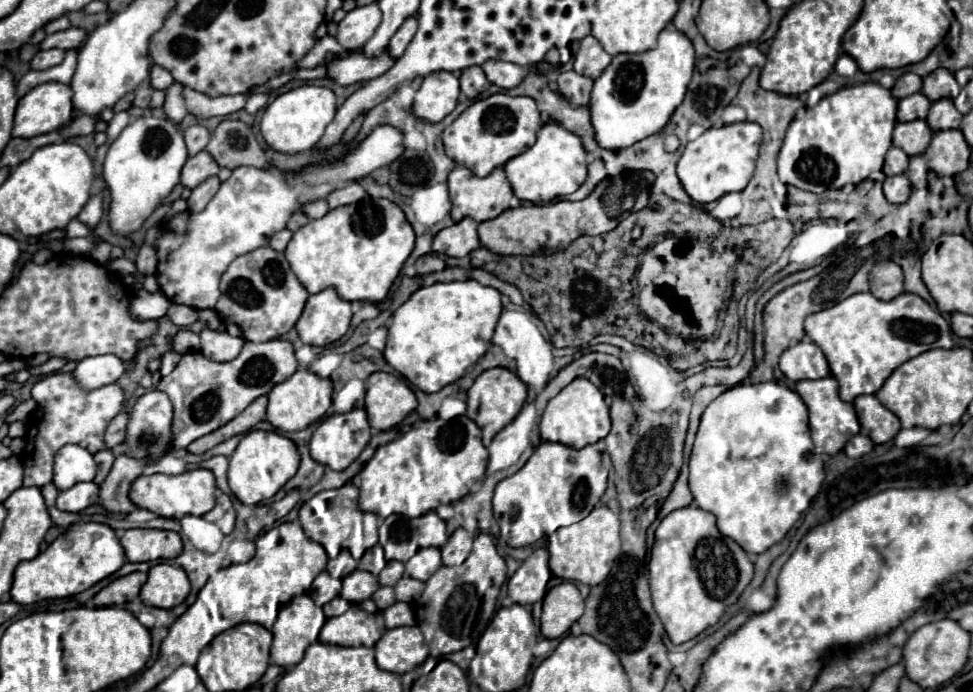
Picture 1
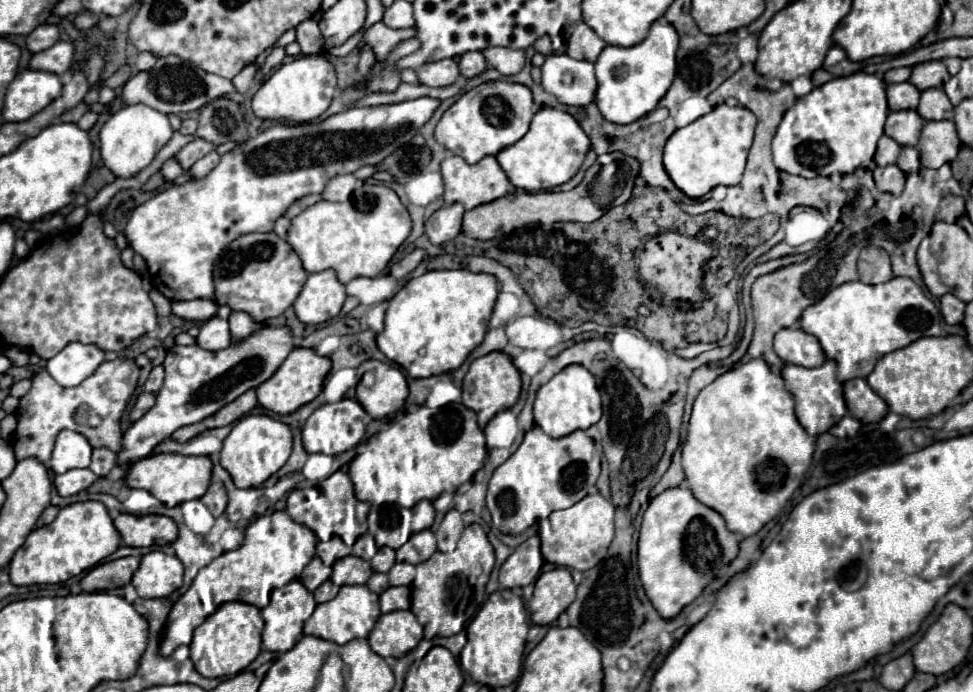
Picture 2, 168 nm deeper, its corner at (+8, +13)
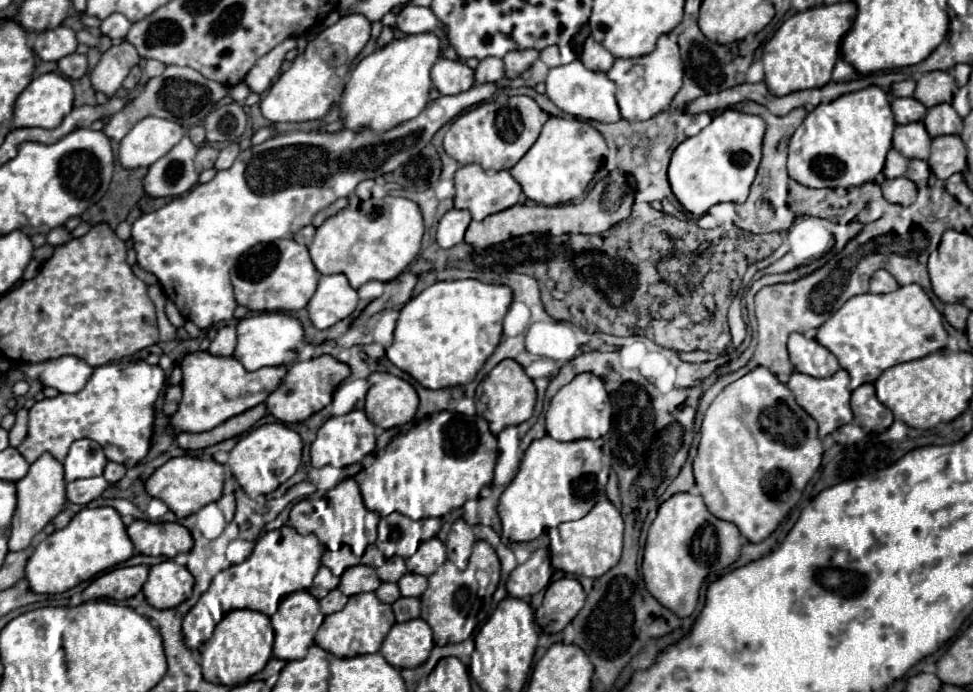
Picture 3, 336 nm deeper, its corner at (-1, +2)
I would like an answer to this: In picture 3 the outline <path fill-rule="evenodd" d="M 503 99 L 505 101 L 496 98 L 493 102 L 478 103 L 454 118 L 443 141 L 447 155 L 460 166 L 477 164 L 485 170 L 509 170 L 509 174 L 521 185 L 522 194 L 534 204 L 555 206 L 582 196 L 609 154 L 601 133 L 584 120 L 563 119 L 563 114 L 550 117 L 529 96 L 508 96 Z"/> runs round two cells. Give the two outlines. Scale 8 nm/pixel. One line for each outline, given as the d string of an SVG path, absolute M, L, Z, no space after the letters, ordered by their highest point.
M508 96L503 99L505 101L496 98L493 102L478 103L452 120L444 136L444 151L460 166L477 164L485 170L509 170L539 138L549 114L529 96Z
M563 114L549 116L535 144L509 169L509 174L521 185L522 194L531 203L547 206L567 204L584 194L608 154L603 136L590 122L563 119Z

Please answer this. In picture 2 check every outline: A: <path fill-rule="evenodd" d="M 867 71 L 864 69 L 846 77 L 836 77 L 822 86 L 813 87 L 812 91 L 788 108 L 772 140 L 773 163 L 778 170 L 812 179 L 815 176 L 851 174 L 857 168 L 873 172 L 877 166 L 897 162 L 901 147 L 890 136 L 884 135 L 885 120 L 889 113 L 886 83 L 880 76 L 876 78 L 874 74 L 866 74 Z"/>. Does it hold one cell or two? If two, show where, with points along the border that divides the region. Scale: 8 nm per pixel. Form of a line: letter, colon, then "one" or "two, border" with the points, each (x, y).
A: two, border (883, 134), (877, 140), (873, 155), (873, 160), (877, 165)

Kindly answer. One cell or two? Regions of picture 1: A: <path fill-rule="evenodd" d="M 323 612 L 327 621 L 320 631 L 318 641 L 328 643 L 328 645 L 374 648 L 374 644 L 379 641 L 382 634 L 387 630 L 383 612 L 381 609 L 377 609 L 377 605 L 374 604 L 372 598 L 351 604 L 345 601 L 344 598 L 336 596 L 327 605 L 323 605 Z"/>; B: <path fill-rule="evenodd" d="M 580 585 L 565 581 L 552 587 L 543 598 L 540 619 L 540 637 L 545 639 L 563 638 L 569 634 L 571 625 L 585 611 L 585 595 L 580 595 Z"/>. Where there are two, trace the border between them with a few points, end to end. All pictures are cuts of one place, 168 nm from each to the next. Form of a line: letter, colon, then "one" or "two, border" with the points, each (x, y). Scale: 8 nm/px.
A: two, border (351, 604), (345, 612), (336, 616), (330, 616), (327, 619)
B: one

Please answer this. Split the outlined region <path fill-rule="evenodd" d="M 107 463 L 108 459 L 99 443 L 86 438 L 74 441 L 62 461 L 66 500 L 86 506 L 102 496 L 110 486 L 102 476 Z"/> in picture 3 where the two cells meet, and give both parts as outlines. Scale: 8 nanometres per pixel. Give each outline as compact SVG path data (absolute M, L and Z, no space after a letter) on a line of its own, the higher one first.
M86 438L74 441L62 461L65 482L102 476L107 463L99 443Z
M103 476L76 479L66 482L66 500L75 505L86 506L106 492L110 486Z

